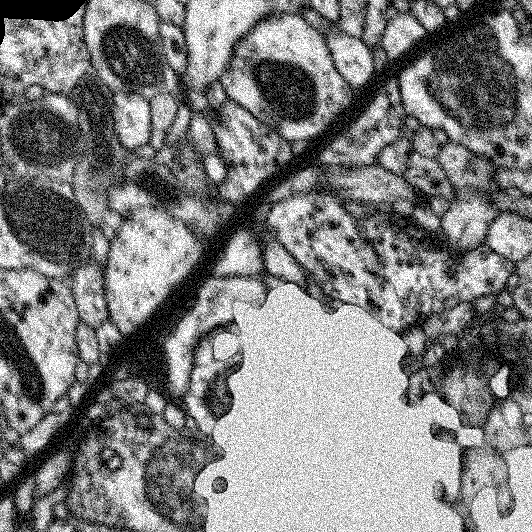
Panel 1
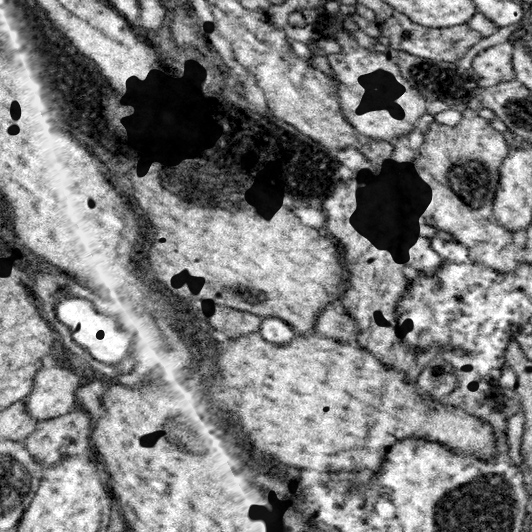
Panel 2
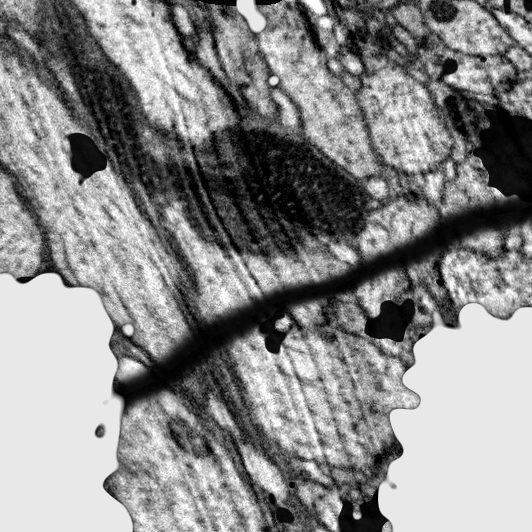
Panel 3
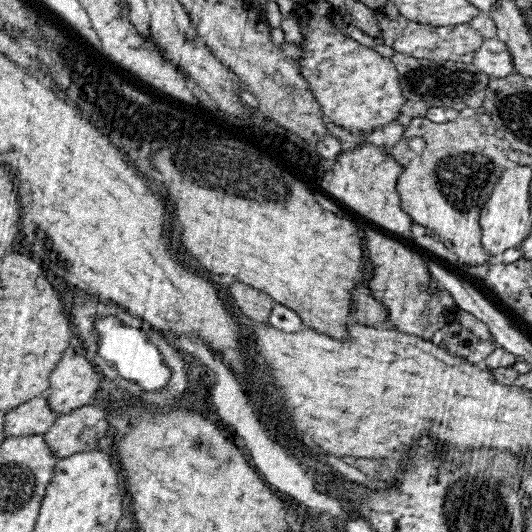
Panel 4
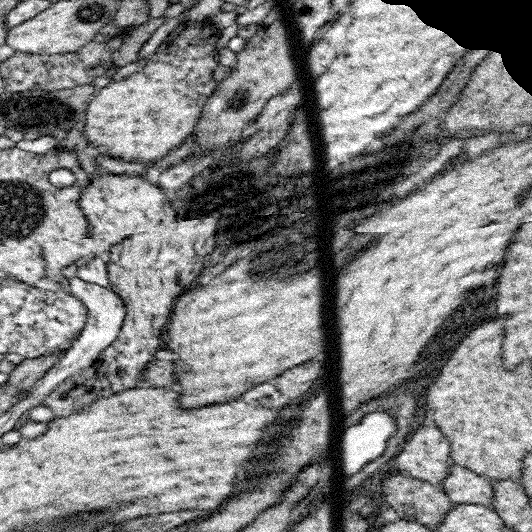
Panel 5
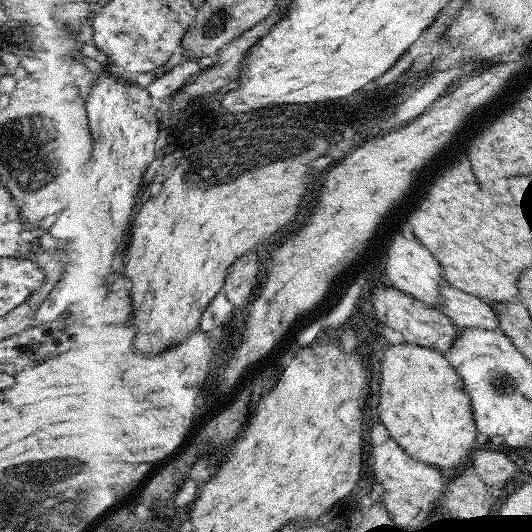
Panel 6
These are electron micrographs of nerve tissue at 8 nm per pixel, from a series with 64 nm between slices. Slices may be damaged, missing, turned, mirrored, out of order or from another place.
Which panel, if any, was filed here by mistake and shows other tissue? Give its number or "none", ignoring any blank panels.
1

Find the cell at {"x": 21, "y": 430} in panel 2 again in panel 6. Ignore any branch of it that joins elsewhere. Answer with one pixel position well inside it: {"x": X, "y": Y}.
{"x": 465, "y": 311}

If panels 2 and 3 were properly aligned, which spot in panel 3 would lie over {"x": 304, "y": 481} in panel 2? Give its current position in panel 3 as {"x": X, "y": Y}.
{"x": 289, "y": 469}

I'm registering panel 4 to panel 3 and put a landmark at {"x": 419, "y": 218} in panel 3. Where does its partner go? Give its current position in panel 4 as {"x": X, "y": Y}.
{"x": 374, "y": 175}

